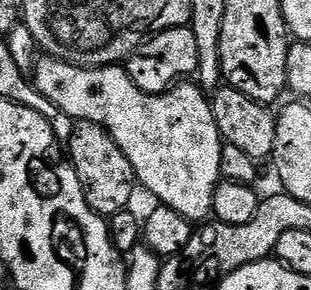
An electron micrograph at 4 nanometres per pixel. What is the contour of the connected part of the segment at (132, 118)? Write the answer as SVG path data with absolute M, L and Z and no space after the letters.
M54 58L40 59L34 65L33 83L41 94L45 94L45 98L49 98L49 102L53 102L53 106L69 114L72 120L93 122L105 129L113 138L113 142L121 146L125 158L129 158L129 166L133 166L136 181L142 187L144 184L159 199L156 201L160 205L177 210L177 214L192 222L206 221L214 204L214 219L221 224L244 224L249 222L249 218L253 218L253 214L257 214L261 196L260 193L254 192L256 189L252 185L238 184L236 180L223 180L221 183L225 141L217 130L208 93L198 83L180 82L168 92L154 96L142 92L131 81L126 67L79 68L75 64Z

